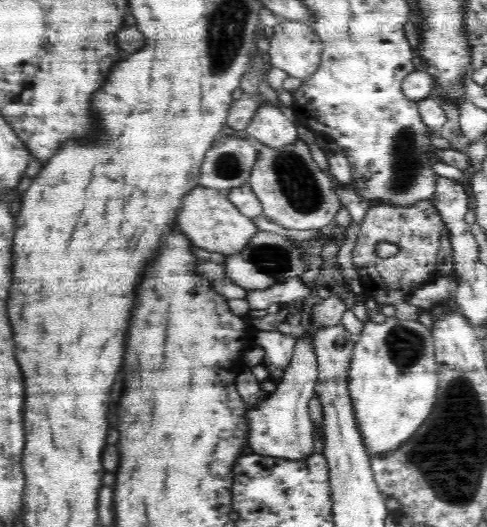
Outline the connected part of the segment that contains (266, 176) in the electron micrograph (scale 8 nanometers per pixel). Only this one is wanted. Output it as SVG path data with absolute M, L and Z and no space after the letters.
M303 140L284 145L268 147L258 143L259 158L252 167L247 184L261 202L261 217L277 222L286 229L326 230L335 221L341 203L336 195L336 185L326 176L312 157L310 148Z

